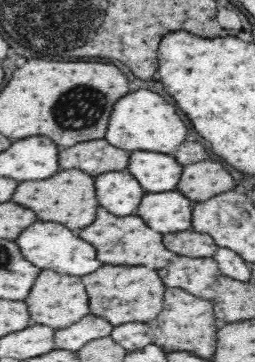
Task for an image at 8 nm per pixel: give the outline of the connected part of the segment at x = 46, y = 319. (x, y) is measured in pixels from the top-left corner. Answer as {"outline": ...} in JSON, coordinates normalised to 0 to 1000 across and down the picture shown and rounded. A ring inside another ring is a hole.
{"outline":[[[161,749],[98,831],[114,843],[129,887],[208,903],[208,909],[255,909],[302,892],[318,876],[349,870],[349,820],[341,820],[318,765],[255,765],[208,749]]]}

